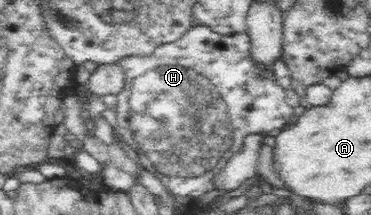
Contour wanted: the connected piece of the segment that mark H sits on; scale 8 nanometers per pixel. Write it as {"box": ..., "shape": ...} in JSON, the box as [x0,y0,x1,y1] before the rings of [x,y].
{"box":[115,24,294,198],"shape":[[[198,24],[195,27],[191,27],[186,35],[175,41],[174,43],[167,43],[164,46],[160,46],[154,52],[148,56],[134,56],[129,55],[122,57],[117,61],[118,66],[123,72],[123,85],[130,88],[129,95],[129,120],[127,117],[123,121],[119,121],[119,116],[115,117],[115,121],[118,121],[118,133],[126,141],[132,149],[138,154],[138,159],[142,163],[143,167],[147,171],[150,171],[161,180],[167,186],[169,192],[177,194],[181,197],[198,198],[209,190],[214,189],[212,187],[212,179],[214,175],[220,170],[228,157],[234,151],[239,151],[241,145],[243,145],[243,139],[249,135],[249,133],[257,132],[266,134],[273,131],[273,129],[283,128],[286,123],[289,123],[291,117],[293,117],[294,108],[287,104],[285,99],[285,89],[275,82],[275,77],[271,73],[262,73],[262,80],[259,78],[259,66],[251,61],[250,58],[250,44],[249,36],[246,32],[240,33],[239,36],[234,37],[222,37],[219,33],[215,33],[210,27]]]}

